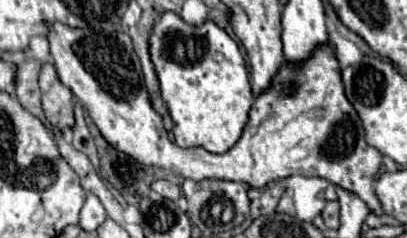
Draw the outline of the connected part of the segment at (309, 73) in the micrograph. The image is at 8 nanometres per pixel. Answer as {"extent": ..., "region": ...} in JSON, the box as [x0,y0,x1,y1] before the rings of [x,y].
{"extent":[47,22,383,214],"region":[[[55,22],[55,24],[49,24],[47,40],[49,40],[49,50],[51,50],[55,70],[57,70],[61,84],[65,84],[81,100],[81,104],[89,112],[89,118],[95,122],[95,126],[99,128],[103,138],[117,150],[135,158],[137,162],[143,162],[145,166],[169,170],[181,178],[235,180],[235,182],[245,182],[253,188],[265,188],[271,180],[287,178],[293,174],[319,176],[319,178],[327,178],[335,186],[341,186],[345,190],[359,194],[359,198],[369,206],[371,212],[383,214],[381,204],[373,190],[383,156],[379,150],[371,148],[365,142],[365,132],[363,132],[361,120],[359,120],[355,108],[345,98],[343,82],[339,76],[339,62],[335,58],[335,50],[329,44],[319,46],[315,50],[315,54],[303,64],[285,62],[279,68],[279,74],[273,78],[269,90],[265,90],[263,94],[259,94],[255,98],[251,112],[249,112],[249,120],[243,130],[243,136],[237,140],[237,144],[231,150],[227,150],[225,154],[211,154],[201,146],[181,148],[167,138],[163,120],[149,102],[139,58],[133,50],[131,38],[125,32],[117,32],[117,30],[105,32],[105,30],[91,30],[91,28],[81,30],[81,28],[69,28],[61,22]]]}

